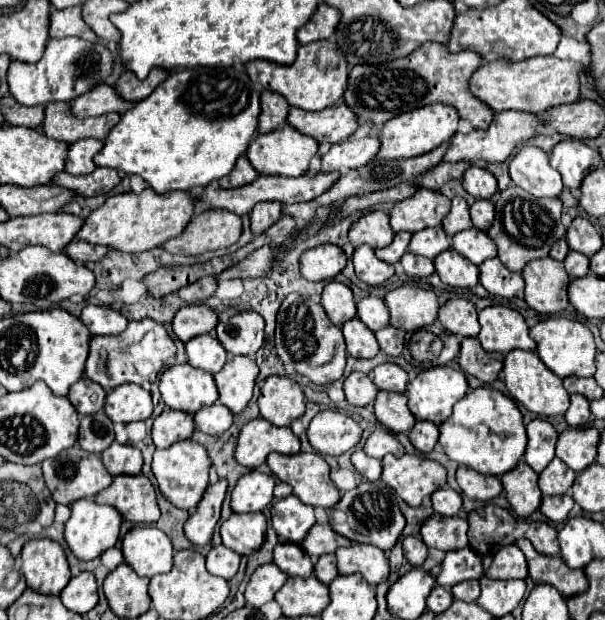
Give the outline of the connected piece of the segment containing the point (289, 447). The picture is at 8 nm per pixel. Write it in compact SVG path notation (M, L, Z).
M255 418L239 432L235 460L247 468L259 468L273 450L281 454L297 454L299 438L291 432L291 428L279 428L263 418Z

